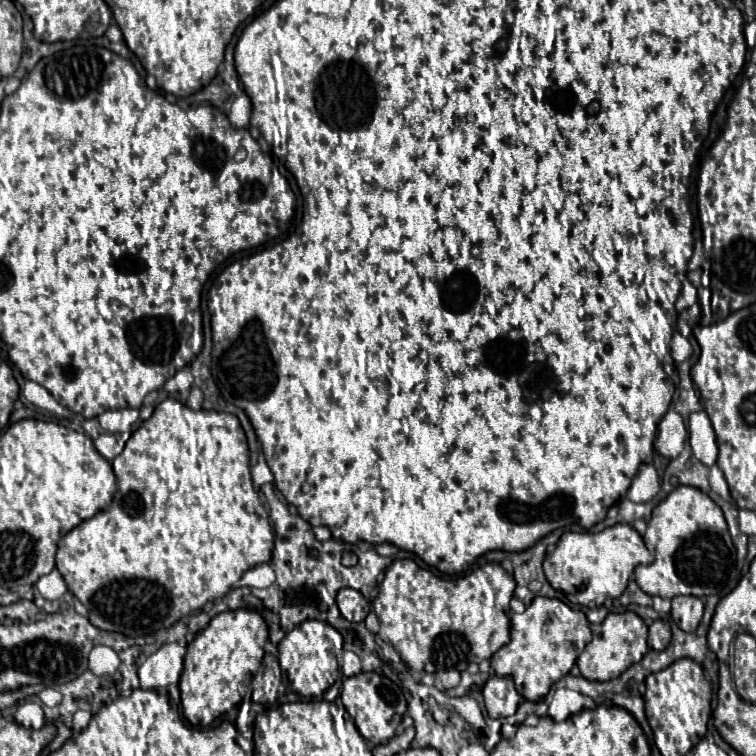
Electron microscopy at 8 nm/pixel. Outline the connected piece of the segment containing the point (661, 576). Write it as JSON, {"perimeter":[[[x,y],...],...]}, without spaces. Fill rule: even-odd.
{"perimeter":[[[677,486],[663,502],[659,502],[647,524],[647,532],[645,532],[643,540],[645,540],[647,550],[655,554],[655,562],[647,564],[647,566],[637,566],[635,580],[637,580],[639,588],[643,592],[647,592],[649,596],[673,598],[679,594],[689,594],[689,596],[719,594],[721,586],[725,584],[729,572],[735,566],[735,546],[731,542],[725,516],[721,512],[721,508],[705,492],[699,492],[699,488]]]}

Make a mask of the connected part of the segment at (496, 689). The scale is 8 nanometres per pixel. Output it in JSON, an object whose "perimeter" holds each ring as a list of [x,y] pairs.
{"perimeter":[[[491,676],[483,688],[485,696],[485,708],[489,718],[507,718],[513,716],[519,706],[521,696],[515,690],[513,678],[505,676]]]}

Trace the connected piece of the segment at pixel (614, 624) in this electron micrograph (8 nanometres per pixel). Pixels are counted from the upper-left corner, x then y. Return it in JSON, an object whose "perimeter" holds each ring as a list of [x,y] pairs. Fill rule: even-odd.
{"perimeter":[[[635,612],[609,614],[601,624],[601,632],[585,646],[577,658],[581,676],[587,680],[613,680],[621,676],[631,664],[641,662],[647,652],[647,626]]]}

